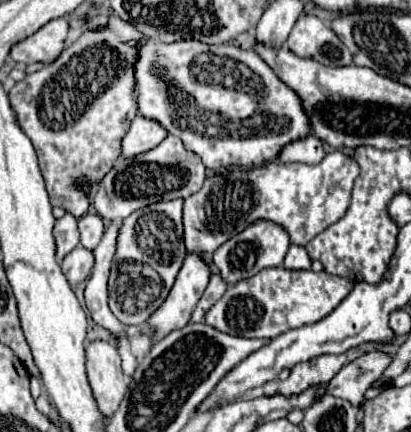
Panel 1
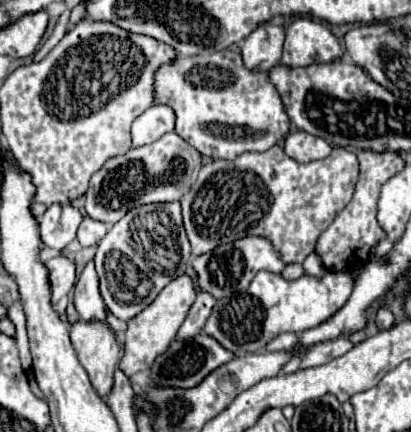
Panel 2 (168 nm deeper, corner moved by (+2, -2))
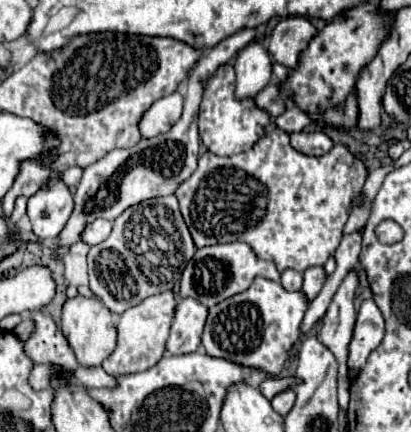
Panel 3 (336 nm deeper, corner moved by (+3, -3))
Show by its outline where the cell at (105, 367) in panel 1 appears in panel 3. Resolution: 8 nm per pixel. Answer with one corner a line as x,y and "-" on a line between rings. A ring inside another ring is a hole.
77,295
75,299
67,299
67,303
63,305
61,331
83,367
99,367
115,351
117,329
113,323
113,315
99,299
87,299
81,295

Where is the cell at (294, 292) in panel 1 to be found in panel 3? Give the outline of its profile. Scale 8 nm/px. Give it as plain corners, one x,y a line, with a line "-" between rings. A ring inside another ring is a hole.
257,277
251,287
209,309
203,331
203,347
213,357
233,359
247,367
257,367
271,375
279,375
289,349
299,341
299,325
309,309
309,299
303,291
287,291
281,283

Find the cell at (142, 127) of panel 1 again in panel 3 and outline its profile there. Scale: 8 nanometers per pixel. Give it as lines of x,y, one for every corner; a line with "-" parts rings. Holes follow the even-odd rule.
177,91
155,101
139,121
141,135
145,139
151,139
169,131
173,123
181,117
181,109
183,109
183,97

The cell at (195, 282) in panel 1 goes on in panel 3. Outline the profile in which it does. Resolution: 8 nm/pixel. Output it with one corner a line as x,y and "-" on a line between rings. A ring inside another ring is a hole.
165,291
159,295
151,295
149,299
141,301
137,307
131,307
129,311
125,311
119,317
119,325
117,325
117,331
119,331
117,347
115,347
113,355
109,355
109,359
105,359
105,363
101,367
113,377
141,373
141,371
151,369
165,353
169,329
175,319
175,307
177,307
175,293

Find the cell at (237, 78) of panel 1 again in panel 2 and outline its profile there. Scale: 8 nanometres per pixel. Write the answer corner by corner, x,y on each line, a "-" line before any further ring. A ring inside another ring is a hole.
222,50
202,56
180,56
172,64
160,66
156,72
156,104
168,104
176,112
176,132
188,140
202,156
234,160
242,152
264,152
280,144
290,130
290,118
284,112
276,88
270,84
268,74
246,70
240,52

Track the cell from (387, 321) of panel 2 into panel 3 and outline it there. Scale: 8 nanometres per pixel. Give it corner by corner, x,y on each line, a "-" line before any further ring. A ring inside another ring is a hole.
373,299
363,301
357,313
353,341
349,345
349,361
347,361
349,375
353,375
365,365
369,353
379,347
383,335
385,335
385,321
379,307
375,305

